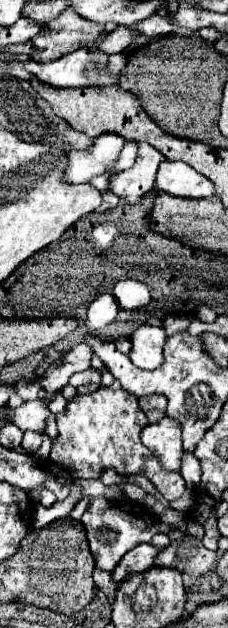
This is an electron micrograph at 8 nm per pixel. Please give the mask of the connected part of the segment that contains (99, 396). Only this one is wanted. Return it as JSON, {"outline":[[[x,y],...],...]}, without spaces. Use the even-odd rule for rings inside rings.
{"outline":[[[118,384],[104,388],[100,386],[98,392],[94,394],[86,394],[86,396],[76,396],[74,400],[68,402],[66,406],[66,414],[58,416],[58,440],[52,444],[52,452],[50,452],[50,460],[46,464],[46,470],[52,476],[64,476],[64,478],[72,478],[72,480],[80,480],[80,478],[100,478],[100,474],[106,468],[116,468],[120,474],[144,474],[146,478],[150,478],[156,486],[156,490],[166,498],[166,500],[178,500],[184,492],[184,478],[180,476],[180,472],[168,472],[160,466],[160,462],[150,454],[150,450],[140,442],[140,432],[142,428],[148,424],[146,414],[138,408],[138,398],[126,390],[122,390]]]}

